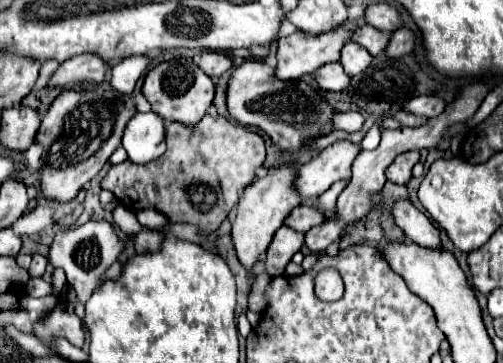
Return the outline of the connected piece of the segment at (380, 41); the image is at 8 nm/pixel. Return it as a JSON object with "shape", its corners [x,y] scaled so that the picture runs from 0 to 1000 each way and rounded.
{"shape":[[[722,69],[722,74],[710,80],[710,85],[702,91],[702,102],[698,102],[698,113],[722,124],[742,157],[765,140],[773,107],[777,107],[777,96],[761,96],[761,85],[746,80],[746,74],[738,74],[738,69]]]}

